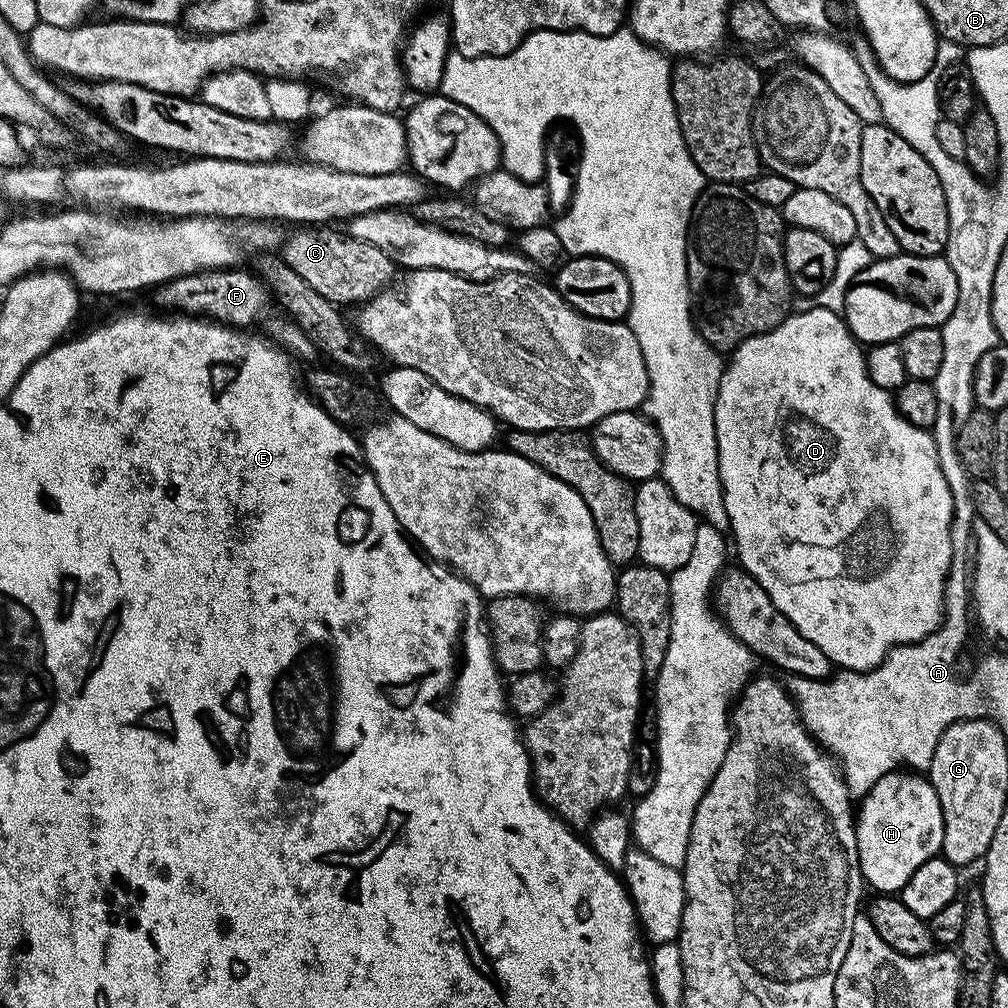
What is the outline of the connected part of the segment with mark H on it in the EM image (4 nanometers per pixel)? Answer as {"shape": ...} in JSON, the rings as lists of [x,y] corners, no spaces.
{"shape":[[[897,770],[878,778],[859,801],[854,821],[854,860],[859,875],[870,878],[870,882],[872,878],[902,878],[900,887],[892,886],[892,894],[899,893],[900,888],[906,886],[910,874],[914,874],[922,862],[941,855],[944,846],[942,808],[932,783],[915,771]]]}

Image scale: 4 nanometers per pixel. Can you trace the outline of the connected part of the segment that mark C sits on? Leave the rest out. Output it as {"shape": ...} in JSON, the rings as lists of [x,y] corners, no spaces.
{"shape":[[[300,226],[292,232],[282,244],[282,255],[290,266],[310,284],[323,298],[332,304],[359,305],[377,290],[385,287],[393,279],[394,265],[392,259],[378,246],[370,246],[370,242],[355,240],[353,236],[341,232],[331,232],[328,226]]]}

